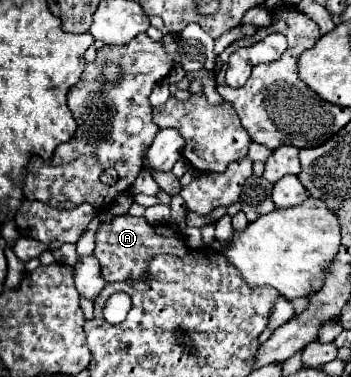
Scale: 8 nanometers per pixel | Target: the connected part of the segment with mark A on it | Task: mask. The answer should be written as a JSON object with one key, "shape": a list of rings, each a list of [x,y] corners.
{"shape":[[[120,215],[110,225],[102,225],[96,233],[96,257],[102,265],[102,277],[106,281],[126,281],[126,279],[144,279],[144,269],[148,261],[156,255],[186,253],[186,241],[172,225],[150,225],[144,217]]]}

